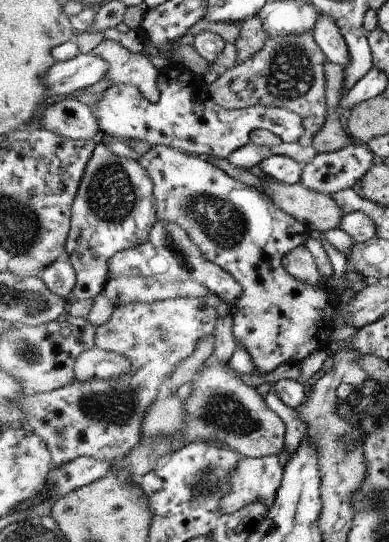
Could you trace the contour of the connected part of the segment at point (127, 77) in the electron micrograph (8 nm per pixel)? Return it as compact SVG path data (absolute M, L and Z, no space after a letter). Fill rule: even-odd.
M106 40L94 53L111 62L111 72L106 79L115 84L138 86L152 103L158 103L163 98L159 83L161 70L156 68L148 53L134 54L116 40Z

